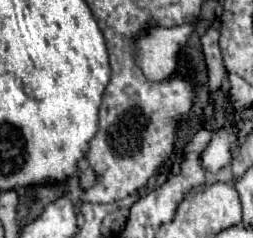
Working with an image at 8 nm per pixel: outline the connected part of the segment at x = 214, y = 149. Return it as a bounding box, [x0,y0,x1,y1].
[201,130,237,172]

